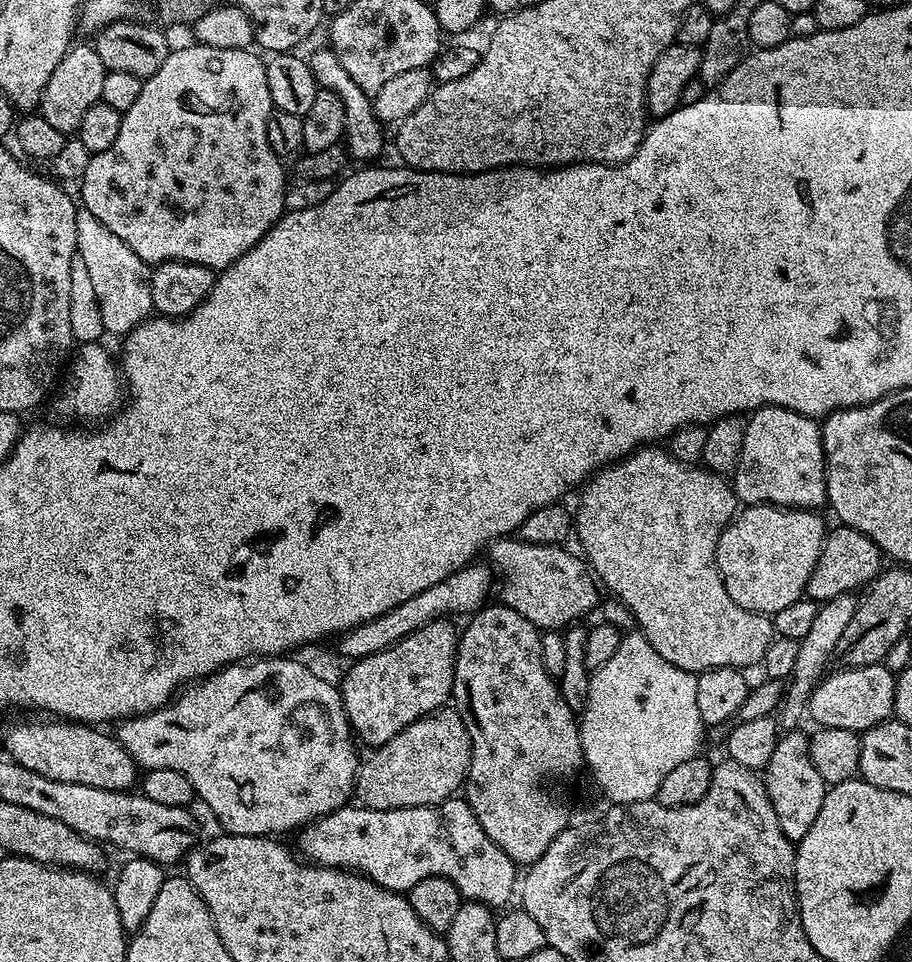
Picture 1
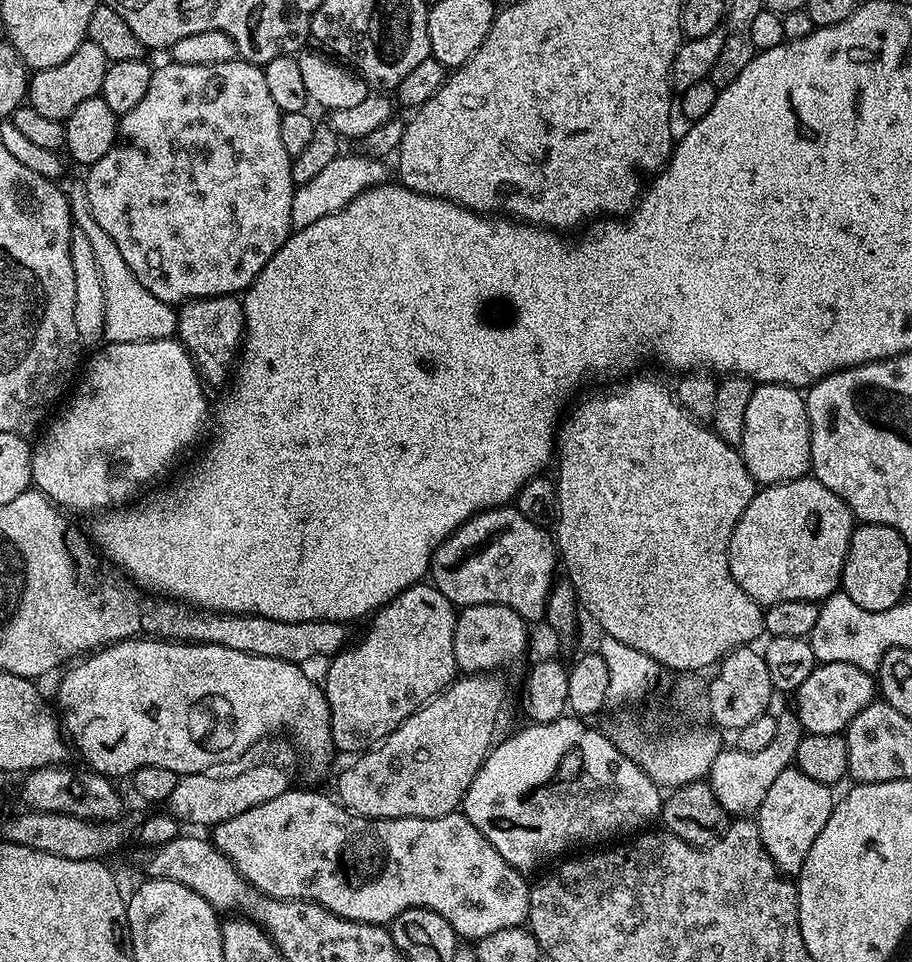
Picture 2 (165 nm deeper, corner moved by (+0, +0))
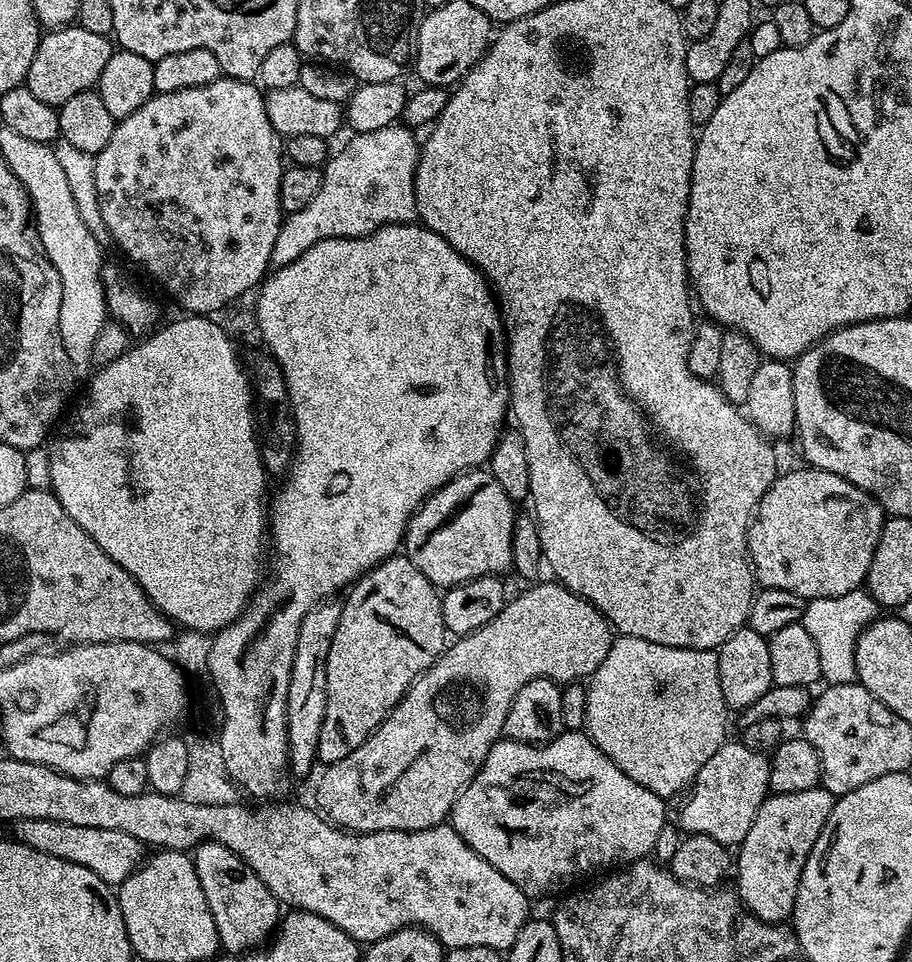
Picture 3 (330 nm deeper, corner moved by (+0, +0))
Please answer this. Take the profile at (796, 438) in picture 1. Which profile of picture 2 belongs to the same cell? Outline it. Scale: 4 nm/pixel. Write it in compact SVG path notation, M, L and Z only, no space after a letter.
M786 384L757 385L746 406L745 429L738 451L757 485L785 484L787 480L809 475L812 467L810 422L803 393Z

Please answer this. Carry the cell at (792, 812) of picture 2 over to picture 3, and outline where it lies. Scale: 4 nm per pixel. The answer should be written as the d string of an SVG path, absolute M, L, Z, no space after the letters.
M817 786L794 794L771 793L758 806L758 814L754 814L754 822L738 846L740 853L734 856L734 891L740 903L760 920L779 924L791 917L806 858L818 842L826 818L830 818L833 803L832 793Z

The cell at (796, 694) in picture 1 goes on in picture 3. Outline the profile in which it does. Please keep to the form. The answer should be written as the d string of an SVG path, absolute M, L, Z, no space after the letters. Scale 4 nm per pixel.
M727 747L719 748L710 757L710 762L698 770L687 793L688 801L680 812L678 824L685 833L706 834L719 844L739 846L754 822L754 814L758 814L758 806L762 806L762 802L770 795L769 757L763 752L728 751Z

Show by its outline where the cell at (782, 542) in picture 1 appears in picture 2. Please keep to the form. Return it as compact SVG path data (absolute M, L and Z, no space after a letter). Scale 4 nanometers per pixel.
M811 474L800 476L796 480L787 480L785 484L770 484L761 487L759 491L757 491L756 497L750 502L750 506L746 506L746 510L738 518L738 522L732 531L730 546L728 547L730 574L734 578L734 582L738 582L738 586L745 594L761 606L777 604L778 602L794 602L795 600L823 602L825 598L832 595L833 592L840 588L840 575L844 569L844 563L846 562L846 554L850 546L853 527L854 517L851 510L846 506L846 502L842 502L842 498L838 498L838 494L834 494L834 490L822 486L822 482Z

